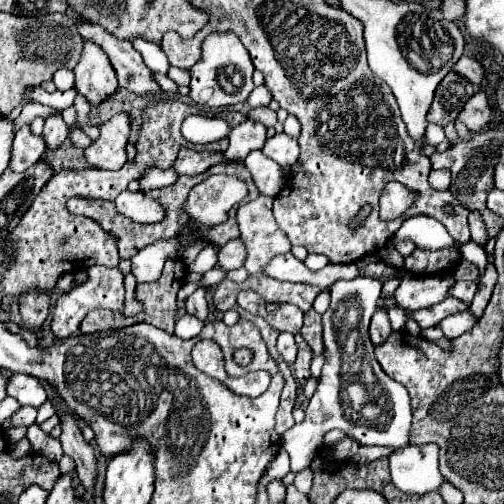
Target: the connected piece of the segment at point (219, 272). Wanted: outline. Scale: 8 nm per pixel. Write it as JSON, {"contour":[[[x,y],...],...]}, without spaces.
{"contour":[[[216,268],[206,272],[204,274],[204,289],[208,286],[217,286],[225,278],[226,271],[222,268]]]}

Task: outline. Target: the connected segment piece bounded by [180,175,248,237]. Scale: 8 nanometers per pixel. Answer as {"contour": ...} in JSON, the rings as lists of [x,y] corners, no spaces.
{"contour":[[[232,175],[206,177],[190,191],[186,213],[192,217],[194,225],[190,225],[190,229],[182,229],[180,237],[188,231],[194,231],[194,227],[224,223],[228,219],[228,211],[232,209],[232,205],[242,203],[246,193],[246,183]]]}

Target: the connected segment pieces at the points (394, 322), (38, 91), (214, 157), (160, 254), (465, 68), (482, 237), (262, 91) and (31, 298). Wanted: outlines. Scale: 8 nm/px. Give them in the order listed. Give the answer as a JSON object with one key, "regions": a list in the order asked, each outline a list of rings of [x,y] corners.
{"regions":[[[[401,308],[388,309],[392,331],[403,331],[405,329],[406,315]]],[[[32,87],[32,95],[30,99],[32,101],[38,101],[42,105],[50,106],[58,111],[67,109],[73,105],[74,99],[76,97],[77,90],[75,88],[62,91],[55,91],[49,94],[47,91],[44,91],[42,87]]],[[[182,147],[180,149],[172,169],[178,175],[196,175],[202,173],[204,169],[216,165],[216,163],[228,163],[222,153],[212,153],[212,151],[192,151]]],[[[158,241],[148,245],[132,257],[132,275],[138,283],[154,281],[160,277],[168,257],[180,257],[178,241]]],[[[468,55],[460,57],[460,61],[454,65],[454,71],[460,73],[460,75],[464,75],[464,77],[466,77],[468,81],[472,81],[474,85],[482,83],[482,79],[484,79],[484,75],[486,75],[482,63],[476,61],[476,59],[472,59],[472,57],[468,57]]],[[[472,211],[468,221],[470,221],[470,231],[472,231],[472,241],[484,249],[488,237],[486,237],[486,225],[482,221],[482,213],[480,211]]],[[[264,85],[254,87],[254,91],[248,95],[248,105],[250,105],[252,109],[262,107],[262,105],[268,105],[270,101],[272,101],[272,95],[270,95],[270,91],[268,91]]],[[[24,293],[20,297],[20,315],[22,323],[28,329],[34,329],[36,333],[42,329],[46,317],[50,315],[50,297],[48,293]]]]}

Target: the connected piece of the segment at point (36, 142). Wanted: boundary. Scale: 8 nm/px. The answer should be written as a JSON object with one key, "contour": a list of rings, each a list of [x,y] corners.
{"contour":[[[24,125],[14,139],[14,147],[12,147],[12,161],[10,167],[14,171],[26,171],[30,165],[34,165],[36,161],[40,161],[46,153],[46,141],[44,135],[34,135],[30,131],[30,125]]]}

